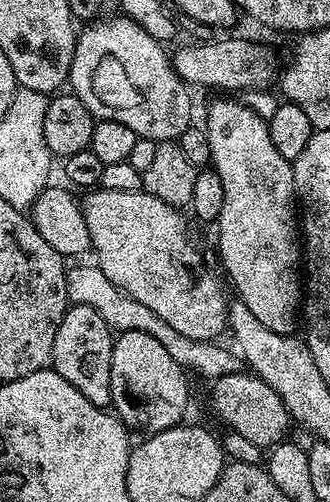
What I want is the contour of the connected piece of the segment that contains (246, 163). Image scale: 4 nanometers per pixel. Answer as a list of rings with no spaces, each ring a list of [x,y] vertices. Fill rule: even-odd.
[[[217,97],[221,99],[217,99],[214,101],[213,104],[209,107],[209,112],[205,115],[205,120],[203,120],[203,126],[205,132],[207,133],[207,141],[211,143],[211,157],[209,158],[209,162],[211,164],[212,170],[215,170],[219,173],[219,181],[223,181],[223,213],[219,213],[219,217],[217,218],[217,222],[215,224],[215,230],[218,231],[217,235],[217,247],[221,250],[221,263],[220,266],[223,268],[225,266],[224,274],[227,276],[229,274],[228,282],[231,284],[233,282],[233,287],[237,292],[235,292],[236,298],[241,299],[243,301],[243,305],[247,305],[247,309],[251,309],[251,313],[255,313],[255,317],[259,317],[259,321],[263,321],[263,325],[267,325],[267,329],[272,329],[274,333],[279,333],[280,335],[292,335],[294,332],[298,330],[299,327],[299,312],[302,310],[303,307],[303,243],[302,240],[299,238],[299,215],[293,212],[293,203],[295,199],[295,192],[293,190],[293,165],[292,162],[288,159],[284,159],[284,157],[276,151],[274,143],[271,141],[271,133],[269,132],[269,125],[268,122],[264,118],[261,119],[259,116],[256,115],[255,112],[252,111],[251,108],[248,107],[245,103],[236,103],[236,98],[233,97]]]

